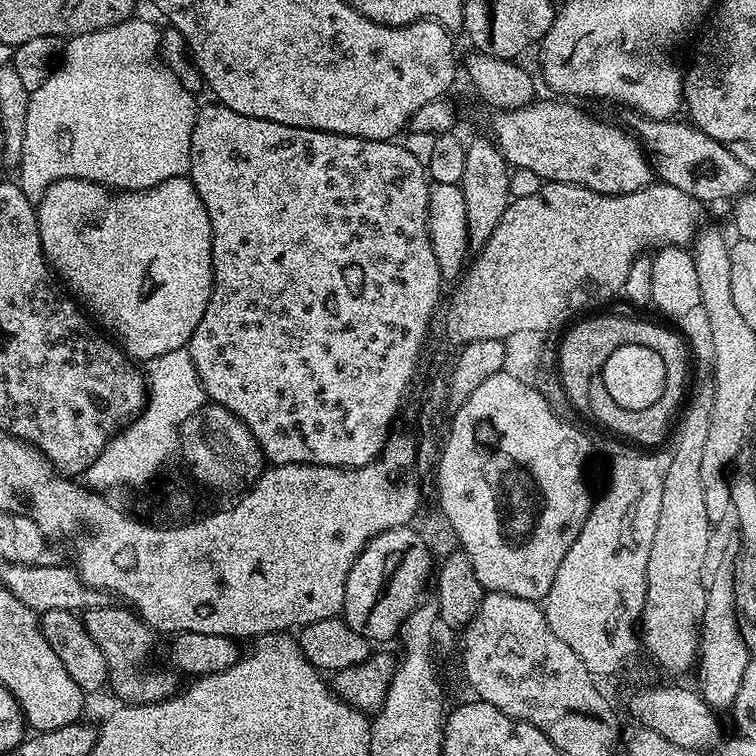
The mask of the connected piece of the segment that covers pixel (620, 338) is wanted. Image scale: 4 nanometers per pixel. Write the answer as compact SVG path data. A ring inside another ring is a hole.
M588 314L580 318L585 318L585 320L577 319L575 323L567 329L569 332L566 333L564 337L559 337L558 370L561 374L561 382L564 385L571 383L567 374L570 370L570 366L574 364L591 366L594 362L600 362L604 365L606 358L610 358L610 354L614 354L614 350L618 350L618 346L622 346L623 344L650 346L656 350L658 358L662 358L662 366L668 364L668 368L666 369L668 400L676 400L676 388L682 388L680 386L680 380L686 384L688 384L690 380L690 372L688 371L688 364L690 365L690 349L687 340L680 335L679 331L677 331L675 327L667 328L664 324L655 324L652 320L639 320L636 316L592 315L596 314Z

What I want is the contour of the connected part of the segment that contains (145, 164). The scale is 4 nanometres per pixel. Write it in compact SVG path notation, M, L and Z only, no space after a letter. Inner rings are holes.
M133 18L124 20L121 24L115 24L102 30L94 30L90 34L71 37L64 45L62 59L53 67L52 72L28 97L28 106L24 109L26 114L26 130L22 138L22 150L18 157L20 163L20 177L18 183L26 195L33 202L39 201L54 182L66 178L78 178L89 180L95 184L103 184L109 190L127 190L129 192L140 192L143 188L153 188L162 182L166 182L175 176L188 176L190 166L190 138L194 134L194 122L198 111L198 104L195 104L193 93L187 92L178 82L178 78L168 69L163 55L160 51L161 29L155 28L148 20Z

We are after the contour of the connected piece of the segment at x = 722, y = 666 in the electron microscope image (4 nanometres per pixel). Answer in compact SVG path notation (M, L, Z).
M724 574L716 581L711 581L706 591L706 610L700 619L698 633L698 669L700 668L700 685L698 691L714 710L731 709L738 694L742 674L750 659L746 644L739 634L739 622L736 620L736 600L732 589L731 575Z

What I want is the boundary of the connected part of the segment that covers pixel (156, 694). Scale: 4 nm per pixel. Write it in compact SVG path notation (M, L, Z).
M105 602L82 612L86 634L90 634L90 638L98 642L98 650L106 654L110 688L128 704L159 704L162 700L169 700L178 691L177 673L168 666L148 668L148 655L156 648L157 633L131 607L116 604Z

